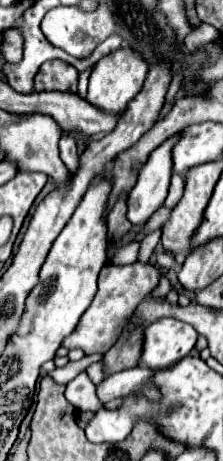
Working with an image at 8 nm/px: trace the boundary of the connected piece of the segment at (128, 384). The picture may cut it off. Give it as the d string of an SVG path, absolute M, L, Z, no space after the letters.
M136 368L116 372L112 376L108 376L104 382L97 385L96 393L98 398L106 404L114 398L124 398L132 392L144 392L150 400L158 400L158 390L154 386L148 386L148 378L150 378L150 370L148 368Z

